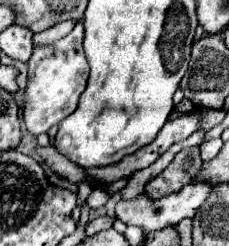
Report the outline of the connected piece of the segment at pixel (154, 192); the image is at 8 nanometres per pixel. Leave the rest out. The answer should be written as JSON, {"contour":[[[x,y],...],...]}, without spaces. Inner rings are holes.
{"contour":[[[186,147],[186,149],[182,149],[180,153],[176,153],[174,161],[172,161],[160,175],[156,175],[154,179],[150,179],[150,181],[146,183],[146,195],[156,201],[156,199],[160,199],[160,197],[166,197],[168,193],[180,191],[184,185],[192,183],[192,179],[198,175],[202,163],[204,163],[204,161],[200,159],[200,147]],[[188,155],[194,157],[196,167],[192,169],[192,173],[182,173],[182,161],[184,161]]]}

